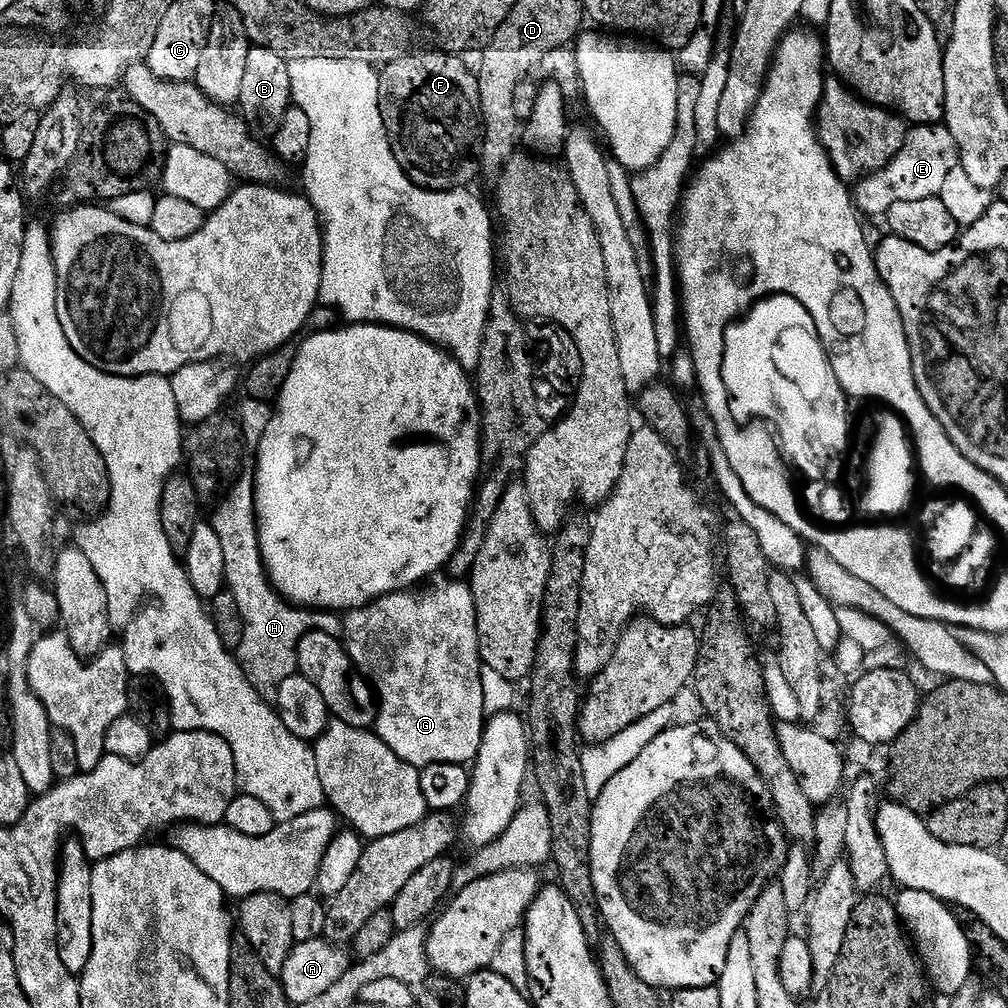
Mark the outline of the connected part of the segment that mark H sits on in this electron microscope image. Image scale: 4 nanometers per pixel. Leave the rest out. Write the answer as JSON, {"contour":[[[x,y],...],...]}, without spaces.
{"contour":[[[240,484],[232,502],[211,513],[215,521],[212,528],[221,539],[222,554],[226,563],[226,586],[237,599],[238,610],[242,610],[244,633],[238,649],[238,659],[248,680],[261,694],[271,693],[286,678],[297,675],[298,646],[310,631],[336,634],[341,631],[342,620],[339,615],[323,610],[309,610],[289,604],[271,584],[267,568],[261,557],[259,530],[252,530],[256,518],[250,518],[248,510],[248,486]]]}

